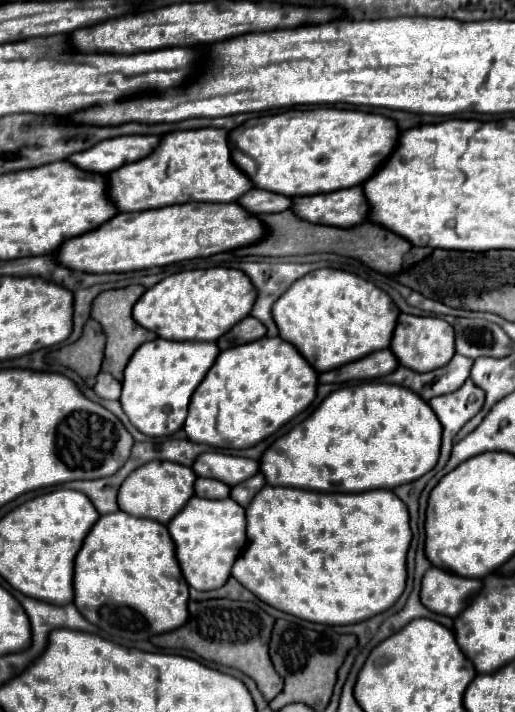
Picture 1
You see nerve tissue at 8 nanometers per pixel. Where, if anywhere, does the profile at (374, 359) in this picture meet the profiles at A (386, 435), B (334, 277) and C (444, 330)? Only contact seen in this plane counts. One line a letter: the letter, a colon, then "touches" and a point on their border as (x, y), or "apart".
A: touches (360, 381)
B: touches (353, 360)
C: touches (394, 355)

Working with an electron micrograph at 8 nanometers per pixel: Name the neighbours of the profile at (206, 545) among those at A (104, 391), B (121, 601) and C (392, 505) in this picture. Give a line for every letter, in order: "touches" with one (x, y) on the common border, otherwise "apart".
A: apart
B: touches (176, 556)
C: touches (245, 545)

